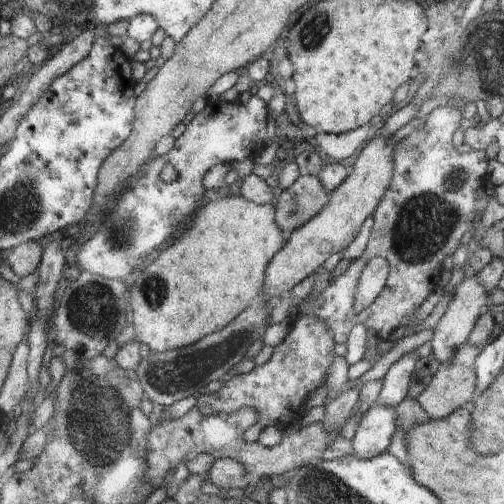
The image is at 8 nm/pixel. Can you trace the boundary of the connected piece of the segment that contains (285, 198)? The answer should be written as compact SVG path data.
M300 174L292 186L276 192L274 207L277 225L286 236L292 234L316 216L328 199L329 194L319 176Z

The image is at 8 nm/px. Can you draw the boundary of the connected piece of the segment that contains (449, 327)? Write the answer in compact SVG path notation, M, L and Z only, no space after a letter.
M477 274L465 278L457 286L444 314L442 314L442 317L438 320L436 328L433 329L433 336L431 339L432 354L439 363L451 359L451 356L466 344L469 332L479 319L482 308L487 305L487 296L488 292Z

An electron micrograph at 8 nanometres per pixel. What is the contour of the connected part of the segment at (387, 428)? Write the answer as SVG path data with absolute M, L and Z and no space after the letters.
M376 403L370 406L359 417L359 425L352 439L354 448L353 455L356 455L359 459L366 460L386 451L388 446L390 446L392 434L394 434L397 428L396 419L397 412L395 411L395 407L391 407L390 405L377 405Z

